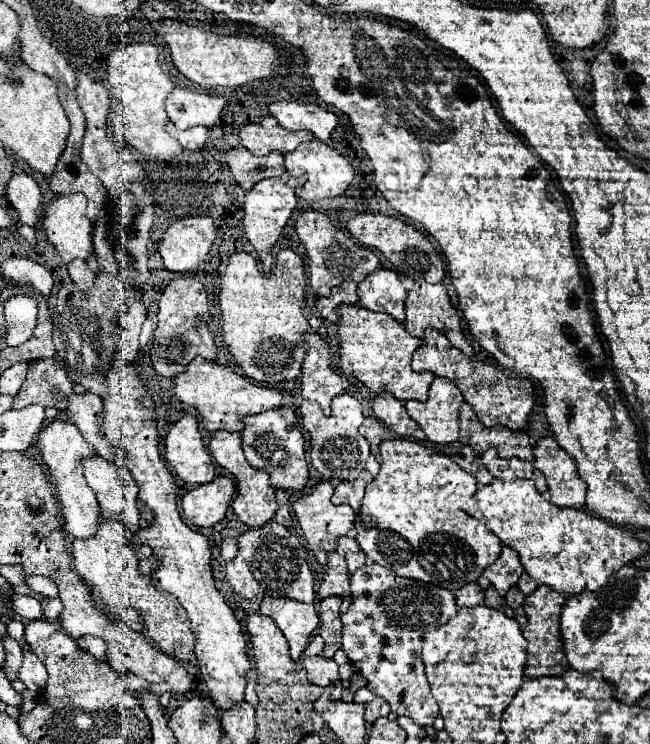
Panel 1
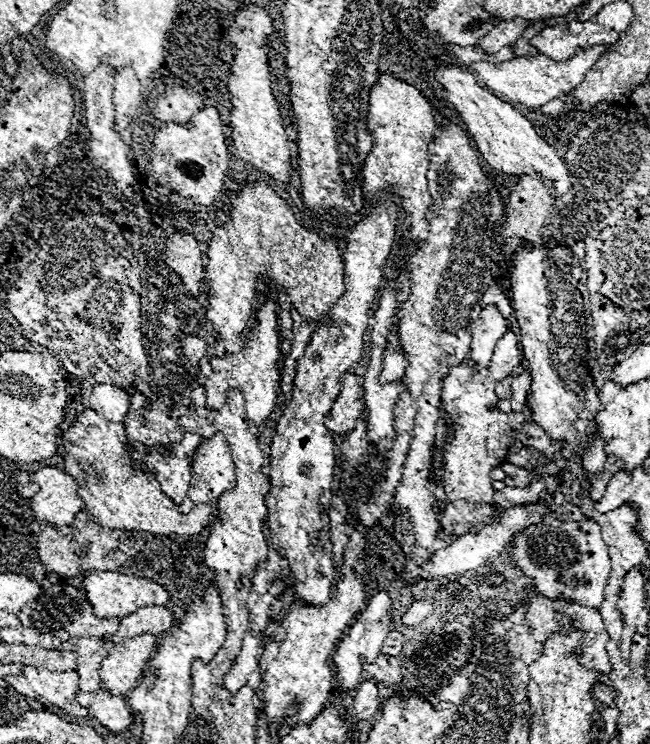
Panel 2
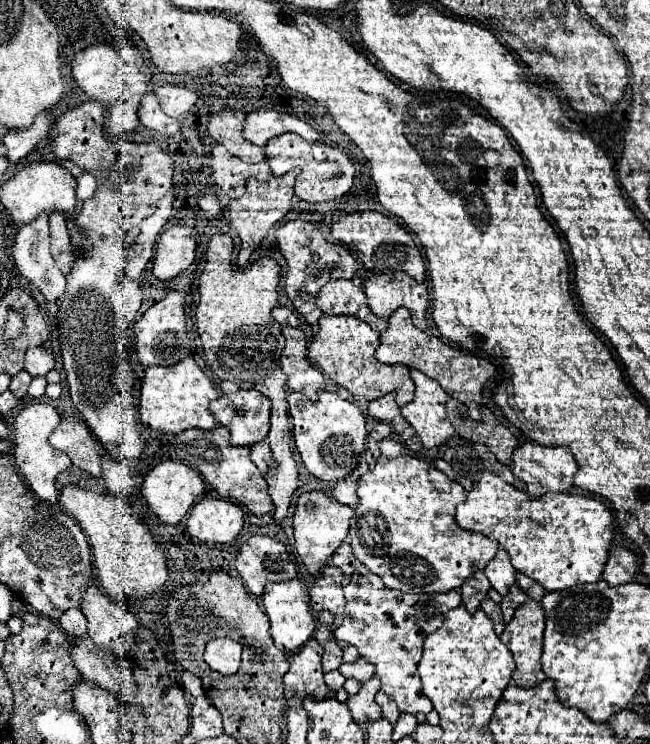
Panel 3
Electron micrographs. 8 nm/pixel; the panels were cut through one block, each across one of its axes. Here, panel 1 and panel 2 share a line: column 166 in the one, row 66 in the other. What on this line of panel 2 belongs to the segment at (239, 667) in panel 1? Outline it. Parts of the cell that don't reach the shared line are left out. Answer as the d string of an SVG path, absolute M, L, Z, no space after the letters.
M594 46L590 50L580 50L574 56L570 56L564 62L554 62L542 54L530 56L530 58L514 58L508 62L474 62L468 68L476 72L478 82L482 86L490 86L490 90L508 102L520 102L532 108L544 106L554 98L562 98L570 90L574 90L582 80L584 74L596 64L596 60L608 50L608 46Z

